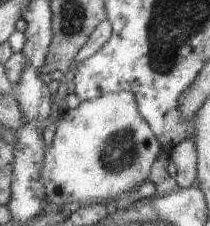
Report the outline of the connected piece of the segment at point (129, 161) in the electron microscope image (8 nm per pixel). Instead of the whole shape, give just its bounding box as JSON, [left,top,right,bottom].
[40,90,161,207]

